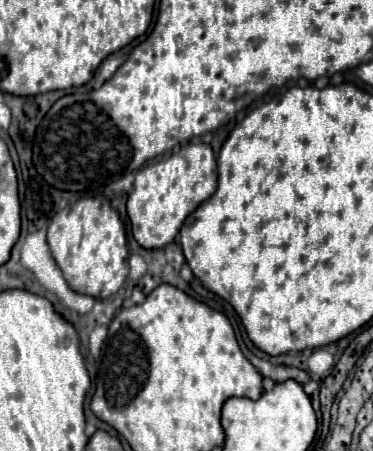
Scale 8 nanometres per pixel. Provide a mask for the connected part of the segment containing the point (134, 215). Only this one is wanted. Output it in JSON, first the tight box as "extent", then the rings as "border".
{"extent":[126,143,216,249],"border":[[[188,143],[168,159],[140,167],[136,171],[134,189],[126,201],[134,239],[146,249],[172,243],[184,219],[204,203],[212,191],[216,191],[216,159],[208,143]]]}

